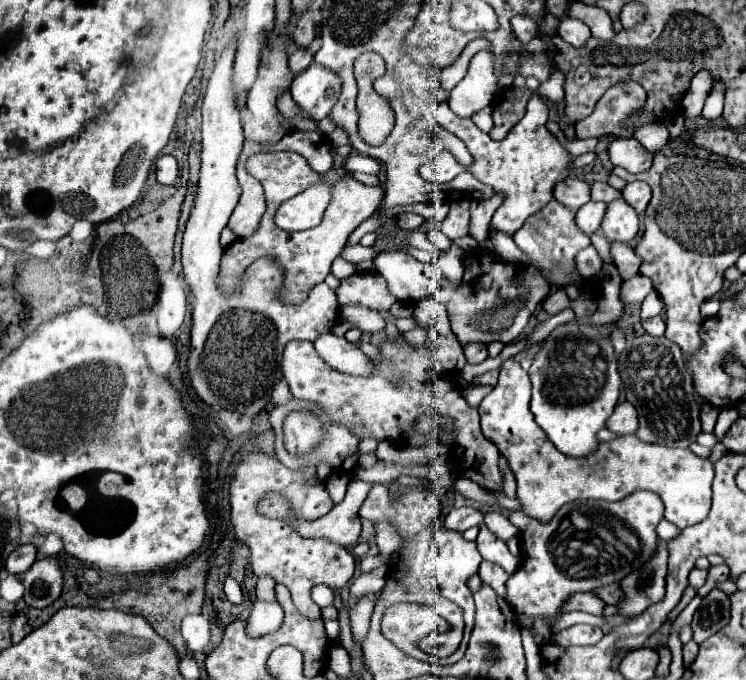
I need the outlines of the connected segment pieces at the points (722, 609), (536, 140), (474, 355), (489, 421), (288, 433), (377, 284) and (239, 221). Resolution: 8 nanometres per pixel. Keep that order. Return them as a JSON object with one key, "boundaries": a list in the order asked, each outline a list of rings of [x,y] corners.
{"boundaries":[[[[712,589],[704,599],[692,619],[694,641],[702,643],[710,635],[724,629],[730,621],[730,599],[724,591]]],[[[536,77],[526,79],[526,87],[532,91],[532,99],[528,101],[526,115],[510,129],[510,133],[502,141],[494,141],[490,135],[482,133],[472,119],[456,117],[448,109],[448,103],[438,103],[432,111],[434,119],[442,127],[446,127],[450,133],[454,133],[468,145],[470,153],[474,155],[474,165],[470,167],[470,171],[486,185],[492,185],[496,193],[506,193],[506,201],[492,217],[490,233],[506,233],[512,237],[522,227],[526,217],[530,217],[530,213],[544,207],[552,199],[554,183],[568,177],[566,169],[572,157],[546,129],[548,107],[536,95],[538,85],[540,81]]],[[[466,343],[466,345],[462,345],[462,351],[464,351],[468,363],[482,363],[488,357],[487,346],[482,343]]],[[[512,359],[504,361],[500,367],[500,381],[494,387],[490,395],[484,397],[480,403],[480,427],[486,439],[490,439],[502,457],[506,457],[510,471],[516,477],[518,483],[518,501],[522,503],[522,513],[536,517],[540,521],[550,521],[552,515],[568,501],[574,499],[604,499],[604,501],[616,501],[632,491],[638,489],[650,489],[660,495],[664,503],[664,519],[670,523],[678,523],[680,529],[686,529],[690,525],[700,523],[706,519],[710,511],[710,495],[712,495],[712,479],[714,479],[714,463],[708,459],[702,459],[694,455],[690,449],[670,449],[664,445],[646,445],[634,435],[616,437],[612,441],[600,443],[598,449],[590,457],[566,457],[564,453],[558,453],[554,445],[550,445],[550,439],[542,429],[538,429],[532,413],[530,413],[530,377],[528,373],[514,363]]],[[[294,411],[284,421],[284,445],[290,453],[308,453],[322,439],[322,423],[312,413]]],[[[354,273],[340,283],[336,289],[340,305],[360,303],[370,309],[390,309],[396,301],[394,295],[386,289],[384,277],[380,273]]],[[[244,143],[244,149],[240,153],[240,159],[238,159],[238,169],[236,171],[238,171],[238,183],[242,187],[242,195],[240,195],[240,201],[238,201],[234,213],[230,215],[230,221],[228,221],[228,227],[238,237],[252,235],[258,227],[260,217],[266,211],[262,183],[246,171],[246,159],[254,153],[260,153],[260,151],[264,151],[262,145]]]]}

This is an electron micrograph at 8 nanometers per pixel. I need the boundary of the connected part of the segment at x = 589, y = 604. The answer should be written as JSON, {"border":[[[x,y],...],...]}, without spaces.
{"border":[[[574,593],[574,597],[566,601],[566,609],[562,609],[562,615],[570,611],[586,611],[592,615],[602,615],[602,609],[604,603],[594,593]]]}

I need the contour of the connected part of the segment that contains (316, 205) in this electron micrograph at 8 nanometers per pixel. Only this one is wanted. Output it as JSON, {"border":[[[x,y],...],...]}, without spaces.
{"border":[[[332,168],[323,174],[323,180],[310,185],[300,195],[284,201],[276,215],[274,223],[284,231],[304,231],[318,225],[324,217],[326,205],[330,203],[330,193],[336,181],[344,174],[343,169]]]}

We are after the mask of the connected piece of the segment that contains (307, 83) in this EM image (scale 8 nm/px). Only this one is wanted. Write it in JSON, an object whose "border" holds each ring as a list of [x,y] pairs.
{"border":[[[316,63],[296,75],[290,85],[290,93],[296,105],[300,107],[298,117],[310,121],[324,119],[338,99],[340,85],[342,83],[336,73],[322,69]]]}

